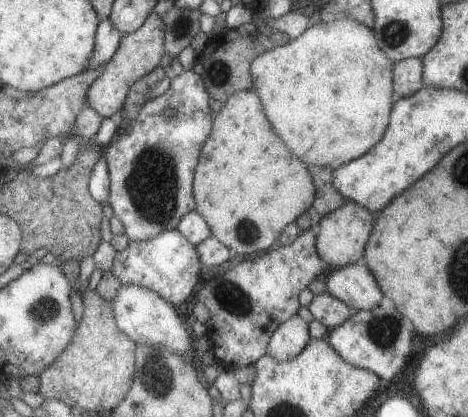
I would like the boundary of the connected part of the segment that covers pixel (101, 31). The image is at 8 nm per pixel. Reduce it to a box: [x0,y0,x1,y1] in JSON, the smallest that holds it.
[87,17,124,69]

